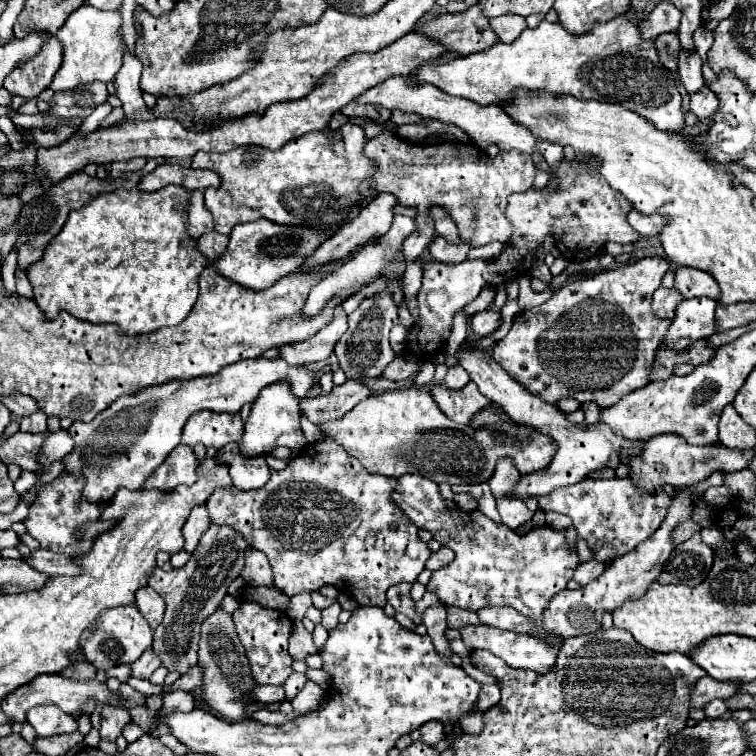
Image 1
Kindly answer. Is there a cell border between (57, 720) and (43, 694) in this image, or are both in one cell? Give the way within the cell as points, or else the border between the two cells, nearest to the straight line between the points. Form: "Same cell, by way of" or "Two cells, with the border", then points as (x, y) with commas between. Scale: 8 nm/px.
Two cells, with the border (26, 722), (28, 711), (37, 706), (56, 706), (62, 709), (62, 711), (72, 714)

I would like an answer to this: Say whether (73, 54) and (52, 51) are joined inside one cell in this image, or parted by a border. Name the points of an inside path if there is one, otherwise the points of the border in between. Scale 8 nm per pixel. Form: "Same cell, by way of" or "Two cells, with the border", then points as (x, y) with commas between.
Two cells, with the border (49, 87), (54, 75), (60, 69), (63, 57), (63, 45), (56, 39), (55, 34)

